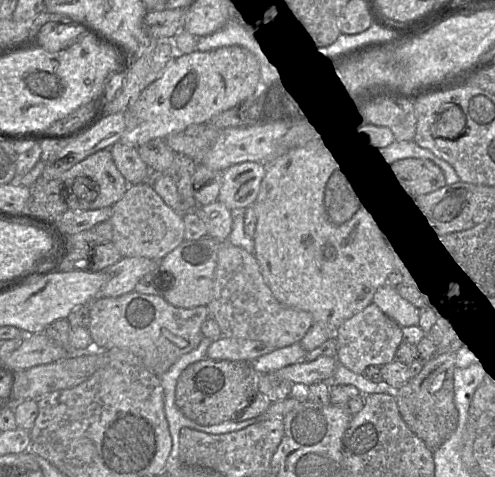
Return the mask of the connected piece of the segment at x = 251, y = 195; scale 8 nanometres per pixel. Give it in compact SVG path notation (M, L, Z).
M243 162L229 167L223 172L218 200L231 210L253 205L265 173L266 164L262 162Z

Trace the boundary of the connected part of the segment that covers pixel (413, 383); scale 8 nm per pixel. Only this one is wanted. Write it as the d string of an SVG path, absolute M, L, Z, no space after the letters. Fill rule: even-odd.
M444 352L428 361L421 372L397 389L399 412L411 429L433 451L436 451L455 431L458 410L454 400L454 370L457 352Z

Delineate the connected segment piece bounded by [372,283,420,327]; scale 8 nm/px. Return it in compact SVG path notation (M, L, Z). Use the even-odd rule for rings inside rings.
M385 284L378 288L373 297L373 304L400 327L417 326L420 310L407 300L403 299L396 288Z

